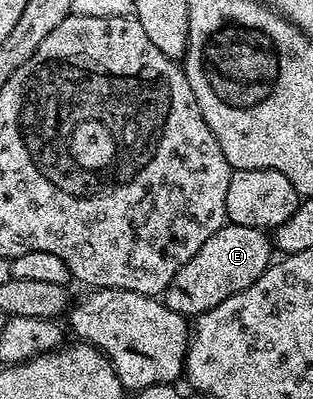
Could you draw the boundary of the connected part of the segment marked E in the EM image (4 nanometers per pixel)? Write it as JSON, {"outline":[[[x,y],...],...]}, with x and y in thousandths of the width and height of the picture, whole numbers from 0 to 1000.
{"outline":[[[719,561],[642,622],[629,622],[613,647],[581,667],[578,682],[553,692],[514,739],[514,754],[543,777],[588,792],[633,792],[668,782],[668,772],[693,772],[732,742],[757,742],[757,732],[783,732],[796,712],[821,712],[821,702],[866,669],[872,654],[872,607],[843,579],[821,571],[741,566]]]}

